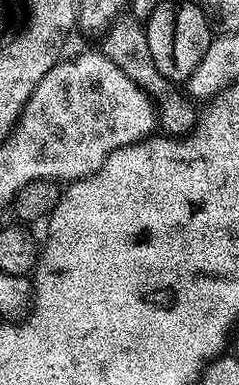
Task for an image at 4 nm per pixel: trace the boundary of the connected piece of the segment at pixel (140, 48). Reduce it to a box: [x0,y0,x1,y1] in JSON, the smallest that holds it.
[103,18,198,138]

